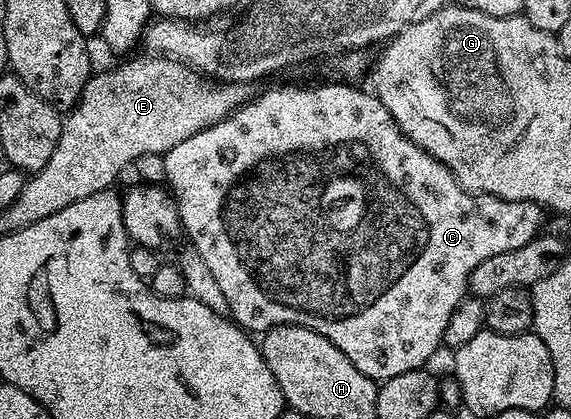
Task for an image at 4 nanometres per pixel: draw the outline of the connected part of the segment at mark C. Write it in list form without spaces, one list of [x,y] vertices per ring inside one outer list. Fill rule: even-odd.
[[[350,82],[337,83],[318,84],[315,88],[305,88],[302,84],[282,84],[279,88],[270,88],[267,92],[260,93],[259,96],[257,93],[228,118],[216,122],[216,126],[208,126],[204,130],[200,130],[200,134],[192,134],[192,138],[184,138],[184,142],[180,142],[180,146],[172,146],[172,150],[168,150],[161,157],[162,172],[166,175],[167,182],[165,181],[165,183],[172,193],[174,201],[178,204],[178,216],[182,219],[185,235],[187,237],[190,235],[189,243],[200,254],[200,258],[204,258],[208,270],[212,270],[212,278],[216,278],[221,292],[224,293],[224,298],[228,298],[229,315],[235,324],[245,328],[251,334],[267,332],[275,324],[299,324],[308,330],[316,330],[316,334],[324,334],[324,338],[328,338],[328,342],[340,346],[340,350],[344,350],[348,362],[352,362],[352,366],[356,366],[356,370],[360,370],[360,374],[368,374],[368,378],[372,378],[375,382],[381,382],[388,378],[396,378],[396,374],[404,374],[426,366],[426,363],[433,358],[434,351],[438,347],[443,347],[445,327],[448,326],[448,320],[451,318],[453,311],[468,296],[472,270],[476,270],[476,266],[480,266],[480,262],[486,261],[487,258],[493,258],[496,254],[504,254],[504,250],[520,250],[520,246],[532,242],[534,237],[543,231],[542,216],[544,216],[544,209],[539,204],[533,204],[532,202],[501,200],[495,196],[475,196],[473,192],[466,191],[460,186],[457,178],[450,173],[448,166],[444,166],[423,148],[416,146],[398,129],[398,123],[394,121],[392,114],[388,114],[388,110],[380,102],[380,98],[374,95],[373,91],[366,89],[365,92],[364,89],[358,88],[362,86],[355,86]]]

